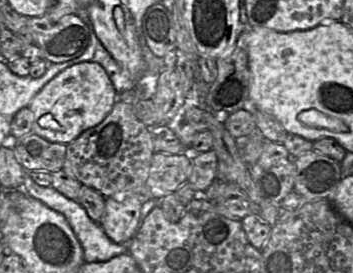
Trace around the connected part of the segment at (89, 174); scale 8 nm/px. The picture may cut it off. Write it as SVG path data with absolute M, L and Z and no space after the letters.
M117 99L111 112L100 124L84 131L66 145L66 156L62 169L82 186L98 191L105 198L112 197L116 193L134 192L143 199L153 154L150 129L136 117L131 103Z

